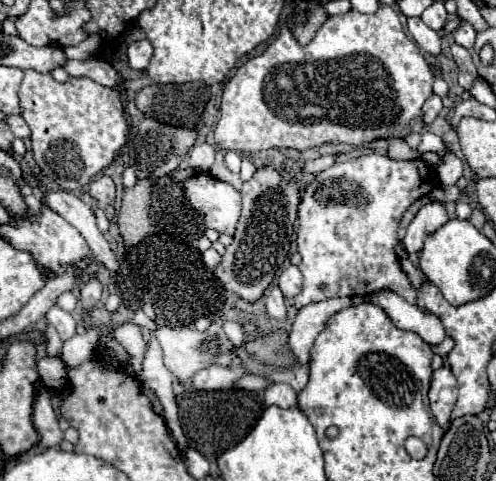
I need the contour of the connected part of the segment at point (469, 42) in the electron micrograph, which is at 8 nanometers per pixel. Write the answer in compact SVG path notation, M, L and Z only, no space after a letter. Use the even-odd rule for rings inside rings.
M466 21L460 23L460 27L454 31L454 39L458 45L466 47L470 51L470 47L474 47L474 39L476 39L476 31L472 29L472 25L468 25Z

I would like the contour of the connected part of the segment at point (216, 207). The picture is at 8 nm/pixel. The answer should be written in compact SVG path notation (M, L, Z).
M196 173L182 183L188 207L204 221L206 229L216 229L220 235L232 235L240 217L240 191L230 183L216 179L210 173Z

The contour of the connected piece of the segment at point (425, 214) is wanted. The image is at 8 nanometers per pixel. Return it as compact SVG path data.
M426 203L416 217L412 219L412 223L406 229L406 237L404 237L404 247L410 253L418 253L424 245L426 235L434 233L438 227L442 227L448 221L448 213L446 207L442 203Z

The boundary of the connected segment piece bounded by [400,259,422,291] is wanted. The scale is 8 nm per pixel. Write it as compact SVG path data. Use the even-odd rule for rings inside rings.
M400 259L400 267L402 267L404 273L408 275L412 287L414 287L416 291L420 291L420 285L422 285L422 273L420 273L408 259Z

